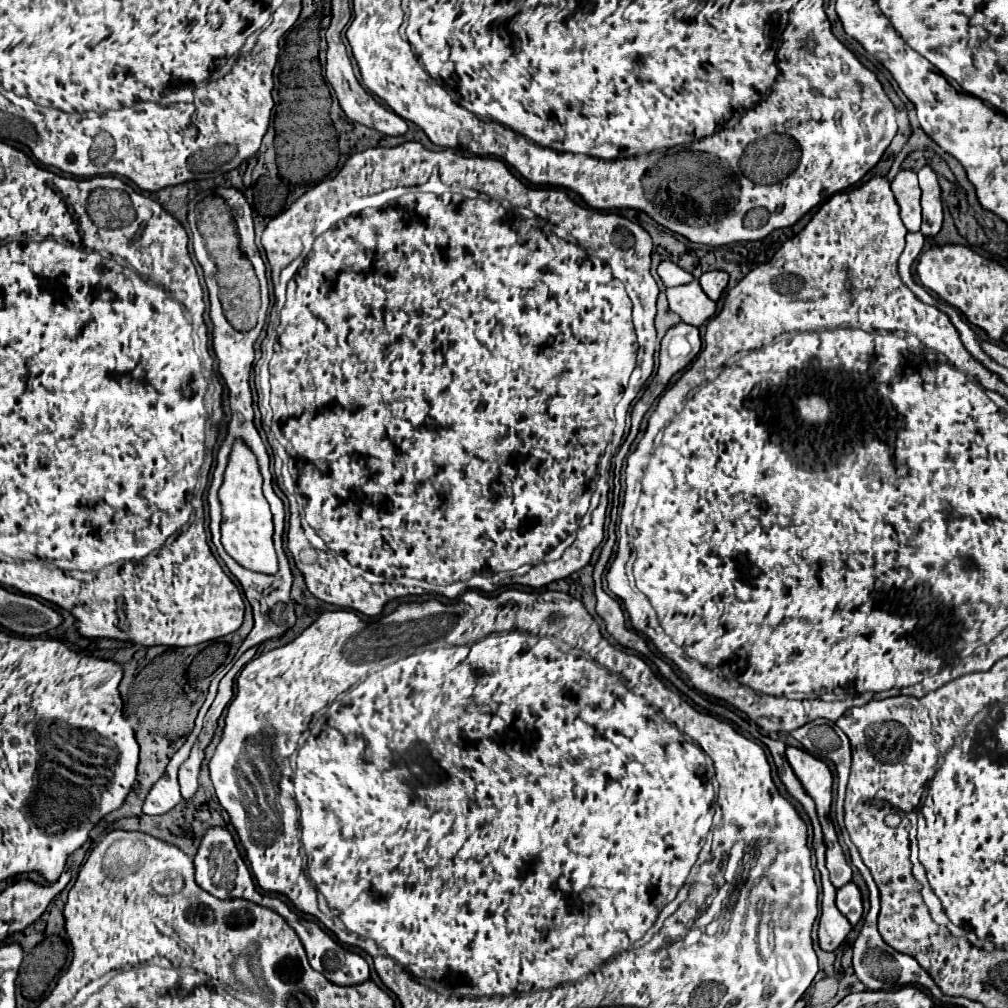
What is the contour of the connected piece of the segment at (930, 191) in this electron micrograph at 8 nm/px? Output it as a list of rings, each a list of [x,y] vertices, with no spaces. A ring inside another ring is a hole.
[[[924,166],[918,172],[920,188],[922,188],[922,234],[936,236],[942,228],[942,200],[938,176],[930,166]]]

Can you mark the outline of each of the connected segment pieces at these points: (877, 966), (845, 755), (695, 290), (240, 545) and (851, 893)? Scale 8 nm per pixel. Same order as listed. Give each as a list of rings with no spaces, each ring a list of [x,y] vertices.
[[[872,894],[872,896],[870,896],[870,910],[868,910],[868,914],[866,914],[866,918],[864,918],[864,926],[862,926],[858,938],[856,938],[854,944],[852,944],[852,950],[854,950],[854,972],[856,972],[856,976],[860,978],[860,982],[864,982],[868,990],[896,990],[896,988],[902,988],[902,986],[918,984],[918,986],[928,988],[930,994],[932,994],[936,1000],[940,1000],[940,1002],[944,1002],[944,1004],[956,1006],[956,1002],[960,1002],[962,998],[952,998],[952,996],[942,994],[940,988],[938,988],[938,986],[934,984],[934,980],[930,978],[930,974],[928,974],[912,956],[906,956],[906,954],[896,952],[894,948],[890,948],[890,946],[882,940],[882,936],[880,936],[880,932],[878,932],[878,928],[876,928],[878,908],[880,908],[880,904],[878,904],[878,894]]]
[[[818,718],[792,730],[790,734],[812,756],[834,762],[840,780],[840,792],[844,792],[850,774],[850,744],[848,738],[836,728],[836,724],[826,718]]]
[[[698,280],[690,282],[686,286],[668,288],[666,296],[668,296],[668,302],[670,302],[670,310],[676,312],[682,318],[682,322],[696,326],[696,328],[702,326],[716,312],[716,302],[710,300],[702,292]]]
[[[242,442],[234,444],[230,454],[230,462],[224,474],[224,484],[220,488],[220,502],[222,502],[222,544],[224,550],[244,568],[262,572],[262,574],[276,574],[278,572],[278,558],[274,550],[274,526],[272,526],[272,512],[262,494],[262,476],[258,472],[258,462],[250,448],[244,448]]]
[[[848,882],[842,888],[838,888],[836,904],[852,926],[862,918],[862,894],[854,882]]]

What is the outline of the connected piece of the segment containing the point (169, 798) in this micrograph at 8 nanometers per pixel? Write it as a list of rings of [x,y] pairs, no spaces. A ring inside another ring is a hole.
[[[182,746],[170,760],[164,776],[152,786],[152,790],[148,792],[146,800],[144,800],[144,814],[150,816],[160,816],[170,812],[180,800],[180,790],[178,790],[178,768],[180,764],[188,758],[188,748]]]

